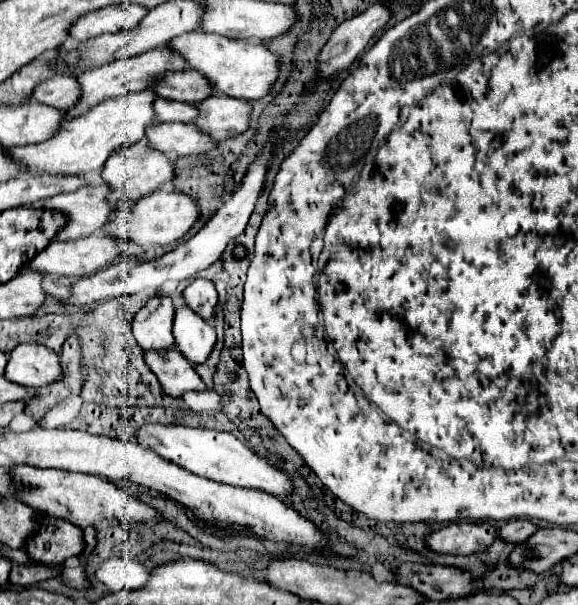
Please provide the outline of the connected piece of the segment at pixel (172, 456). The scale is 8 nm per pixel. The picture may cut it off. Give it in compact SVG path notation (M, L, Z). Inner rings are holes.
M145 423L125 437L129 443L143 445L157 453L159 457L211 481L237 485L237 487L255 487L267 491L275 497L285 497L291 493L291 479L273 467L265 457L253 453L243 441L231 433L213 431L213 429L193 429L185 425L163 425L163 423Z

